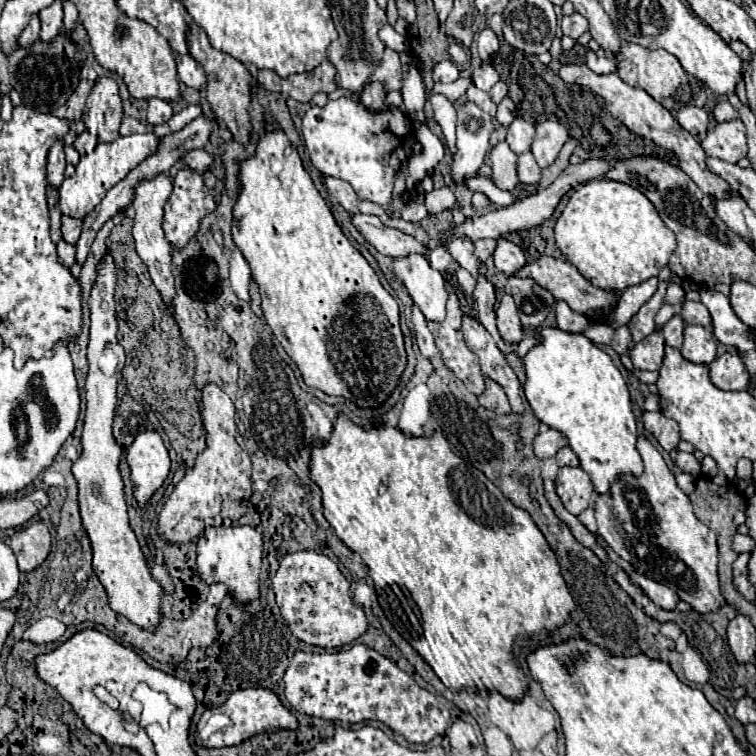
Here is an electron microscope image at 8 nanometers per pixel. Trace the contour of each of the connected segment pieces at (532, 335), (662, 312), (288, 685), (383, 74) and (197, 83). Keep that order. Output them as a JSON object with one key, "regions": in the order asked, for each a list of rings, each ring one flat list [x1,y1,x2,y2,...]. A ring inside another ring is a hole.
{"regions":[[[527,331,527,335,525,335,525,339,517,345,517,349,515,349,515,355,519,357,519,359,523,359,525,357,525,353,533,347,533,345,537,345,541,339,537,337,537,331]],[[665,303,661,309,659,309,659,313,657,313,657,317,655,317,655,323,657,323,657,329,661,329,673,315,679,315,681,313,681,307,683,307,683,303,675,303,675,305,669,305,669,303]],[[355,643,349,649,339,649,335,653,297,651,283,675,283,683,289,705,299,713,331,721,345,721,345,723,361,723,367,719,381,721,411,743,429,743,435,735,443,735,445,729,452,724,449,705,443,697,431,695,429,691,421,689,393,661,389,661,379,651,361,643]],[[385,49,383,51,383,59,379,61,377,69,371,73,369,81,365,83,365,87,373,81,379,81,385,89,385,93,389,91,399,91,401,83,403,83,403,75,401,75,401,59,399,53,393,49]],[[177,53,175,61,177,61,179,81,183,81,187,87,193,87,193,89,203,89,207,85,205,71,201,69,201,65,191,55,179,55]]]}

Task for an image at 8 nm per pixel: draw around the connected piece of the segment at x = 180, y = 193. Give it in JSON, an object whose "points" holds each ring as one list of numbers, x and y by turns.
{"points":[[183,167,175,179,173,179,173,193,165,205,165,219,163,219,163,229,165,229,165,237,171,245,175,247,185,247,189,243,189,239,197,233,199,229,199,221,211,213,215,209,215,201,209,197,207,193,207,187,203,183,203,177,201,173,189,169,189,167]]}

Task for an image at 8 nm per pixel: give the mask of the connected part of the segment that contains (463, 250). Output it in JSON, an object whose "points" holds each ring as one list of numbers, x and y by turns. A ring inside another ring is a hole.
{"points":[[453,239,449,245,447,245,447,251,453,255,453,259,465,267,473,277,477,277,477,265,479,265,479,259,473,257,473,243,467,241,467,239]]}

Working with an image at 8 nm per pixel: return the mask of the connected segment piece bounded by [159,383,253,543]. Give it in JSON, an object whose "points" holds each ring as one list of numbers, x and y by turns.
{"points":[[207,383,199,389,199,413,207,435,207,447,197,455,195,465,187,469,185,477,175,485,163,511,159,513,159,535,171,543,187,543,203,533,211,525,227,523,235,525,241,515,249,509,249,499,253,493,251,483,251,461,249,455,237,445,237,425,235,425,235,405,229,395,225,395,217,385]]}

